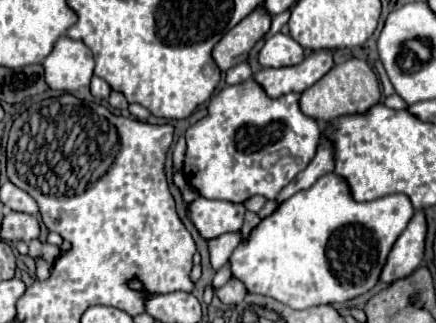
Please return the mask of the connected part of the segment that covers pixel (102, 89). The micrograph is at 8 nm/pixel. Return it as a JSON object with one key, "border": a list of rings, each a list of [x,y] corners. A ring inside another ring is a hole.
{"border":[[[93,76],[93,78],[91,78],[91,94],[93,94],[95,98],[107,98],[107,96],[111,94],[111,86],[109,86],[103,78]]]}

